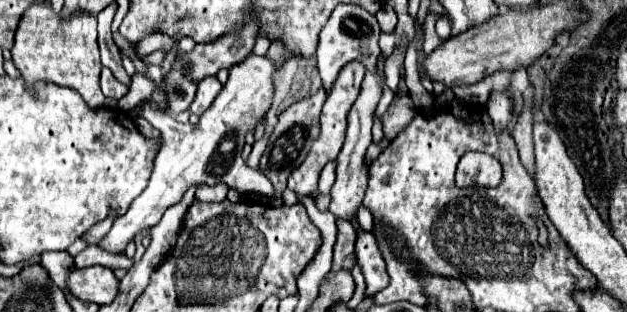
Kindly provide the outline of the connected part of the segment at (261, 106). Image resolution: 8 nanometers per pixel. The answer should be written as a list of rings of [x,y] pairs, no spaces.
[[[251,53],[245,61],[233,65],[229,69],[229,79],[223,85],[221,93],[213,101],[213,105],[201,115],[199,123],[193,127],[191,123],[181,125],[177,123],[167,111],[155,109],[155,103],[151,99],[143,101],[143,105],[133,107],[129,111],[131,117],[143,117],[147,119],[155,129],[161,131],[161,155],[155,157],[155,169],[149,179],[149,185],[145,191],[131,203],[125,215],[117,217],[107,237],[101,241],[101,247],[107,251],[125,251],[125,245],[145,227],[153,227],[157,221],[161,221],[167,207],[171,207],[179,197],[185,193],[187,187],[193,183],[225,183],[231,189],[239,193],[251,193],[257,191],[261,195],[273,195],[271,181],[263,175],[253,171],[243,159],[241,151],[245,147],[245,135],[249,131],[255,131],[257,123],[263,121],[267,111],[273,103],[275,93],[275,75],[279,73],[279,67],[269,59]]]

